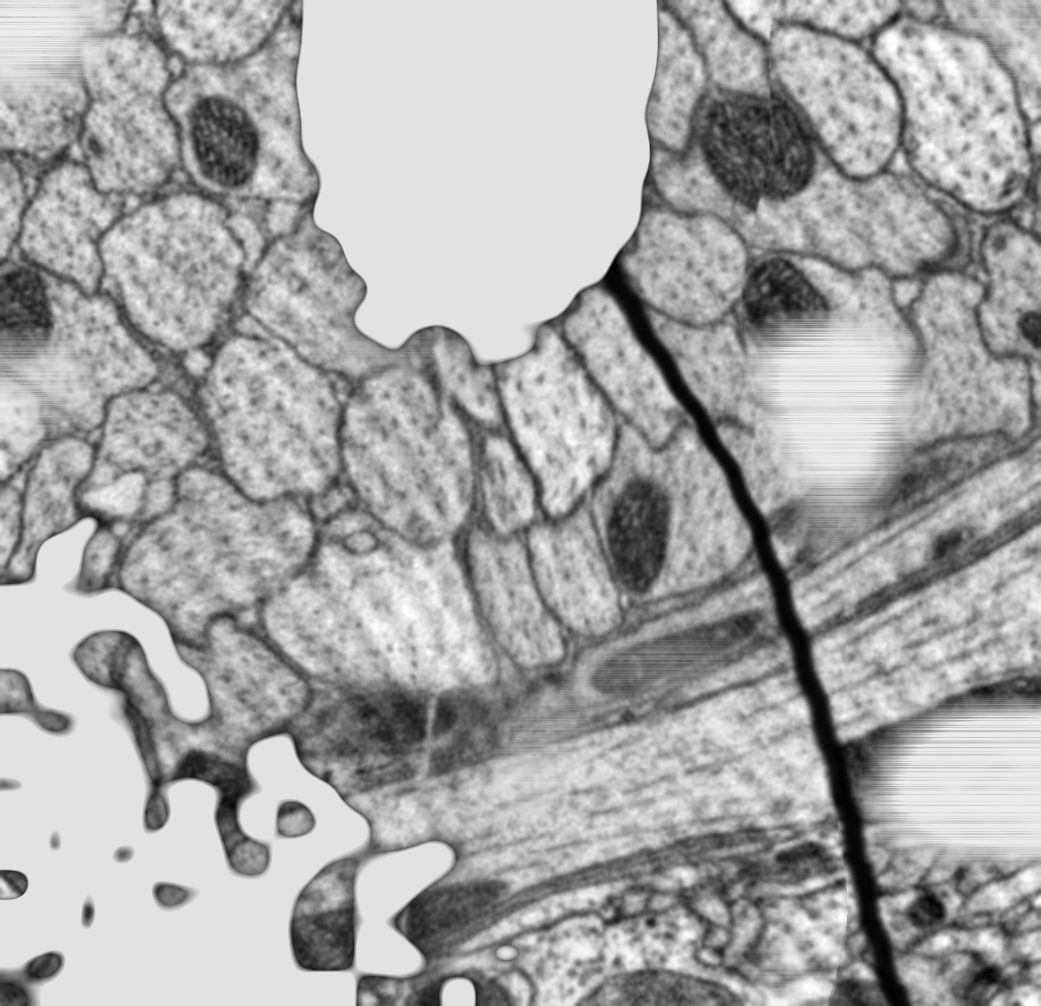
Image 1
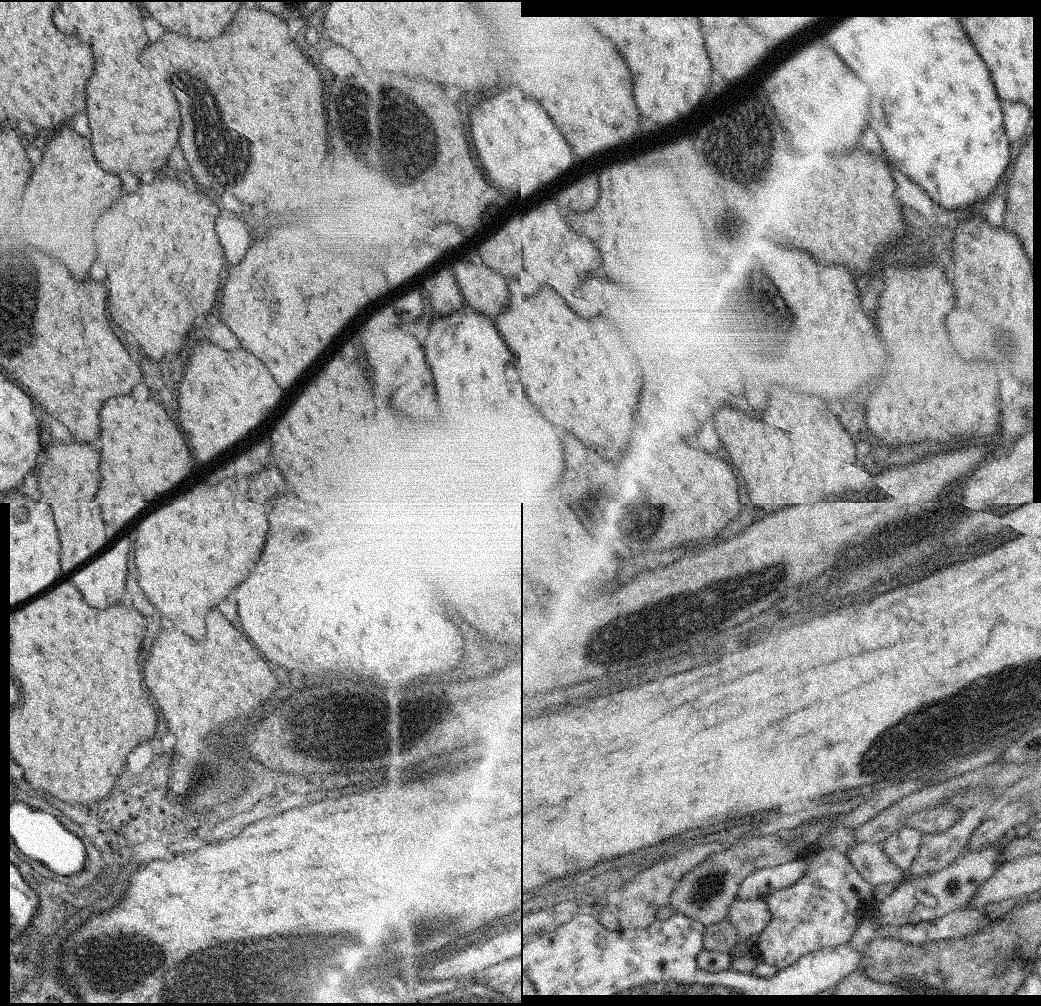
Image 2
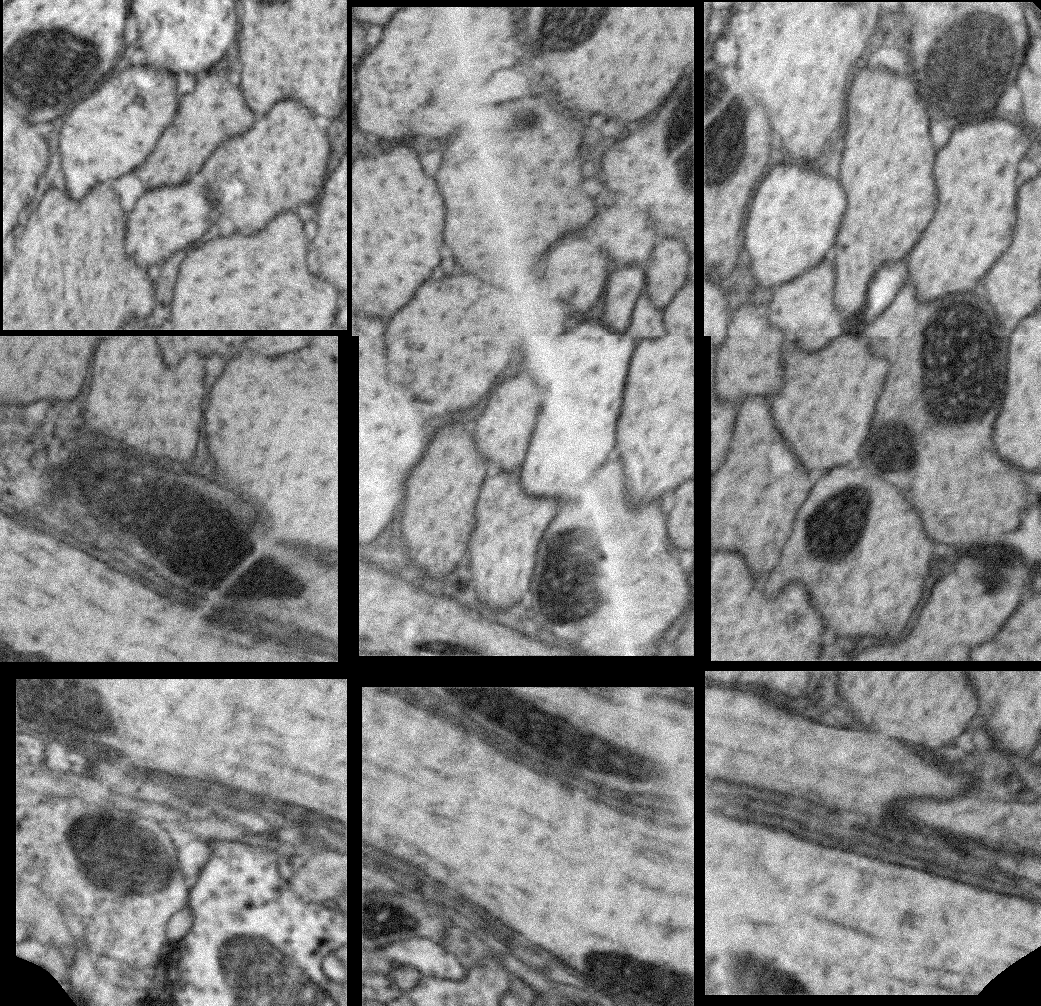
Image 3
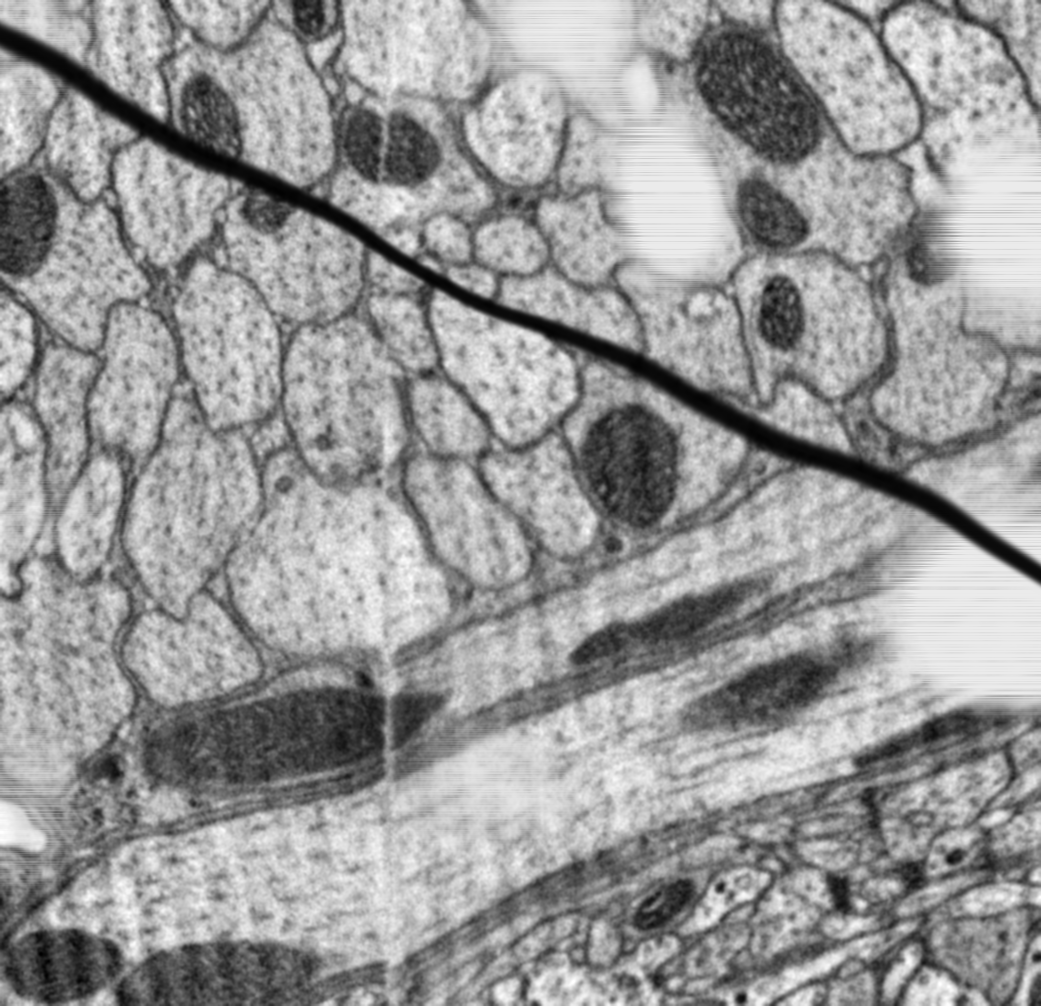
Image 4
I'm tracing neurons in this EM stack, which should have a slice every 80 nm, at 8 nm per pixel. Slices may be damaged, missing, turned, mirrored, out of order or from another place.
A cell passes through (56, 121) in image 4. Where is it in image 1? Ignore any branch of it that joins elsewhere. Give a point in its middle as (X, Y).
(59, 228)

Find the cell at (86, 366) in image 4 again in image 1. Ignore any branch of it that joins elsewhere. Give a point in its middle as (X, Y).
(60, 464)

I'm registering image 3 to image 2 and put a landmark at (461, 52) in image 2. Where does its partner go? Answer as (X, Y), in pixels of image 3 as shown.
(806, 127)

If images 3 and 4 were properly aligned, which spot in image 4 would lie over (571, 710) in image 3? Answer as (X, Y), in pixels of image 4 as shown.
(671, 584)

